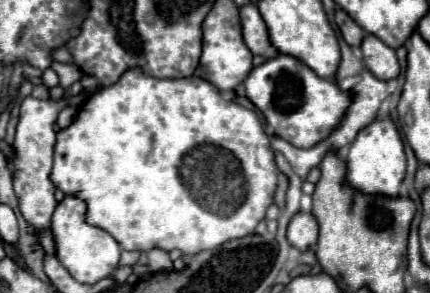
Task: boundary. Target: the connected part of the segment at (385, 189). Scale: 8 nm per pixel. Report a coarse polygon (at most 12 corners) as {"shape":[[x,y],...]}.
{"shape":[[376,117],[356,135],[346,181],[396,197],[406,155],[396,123]]}

